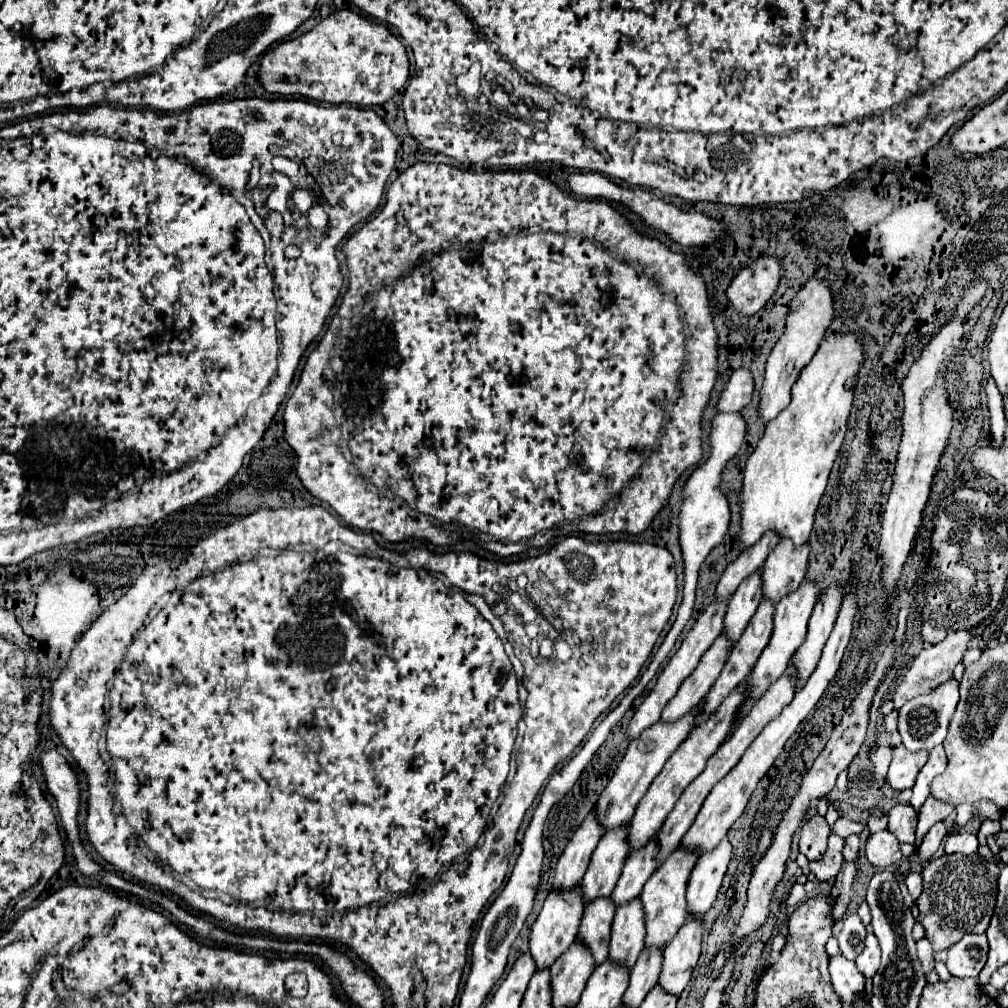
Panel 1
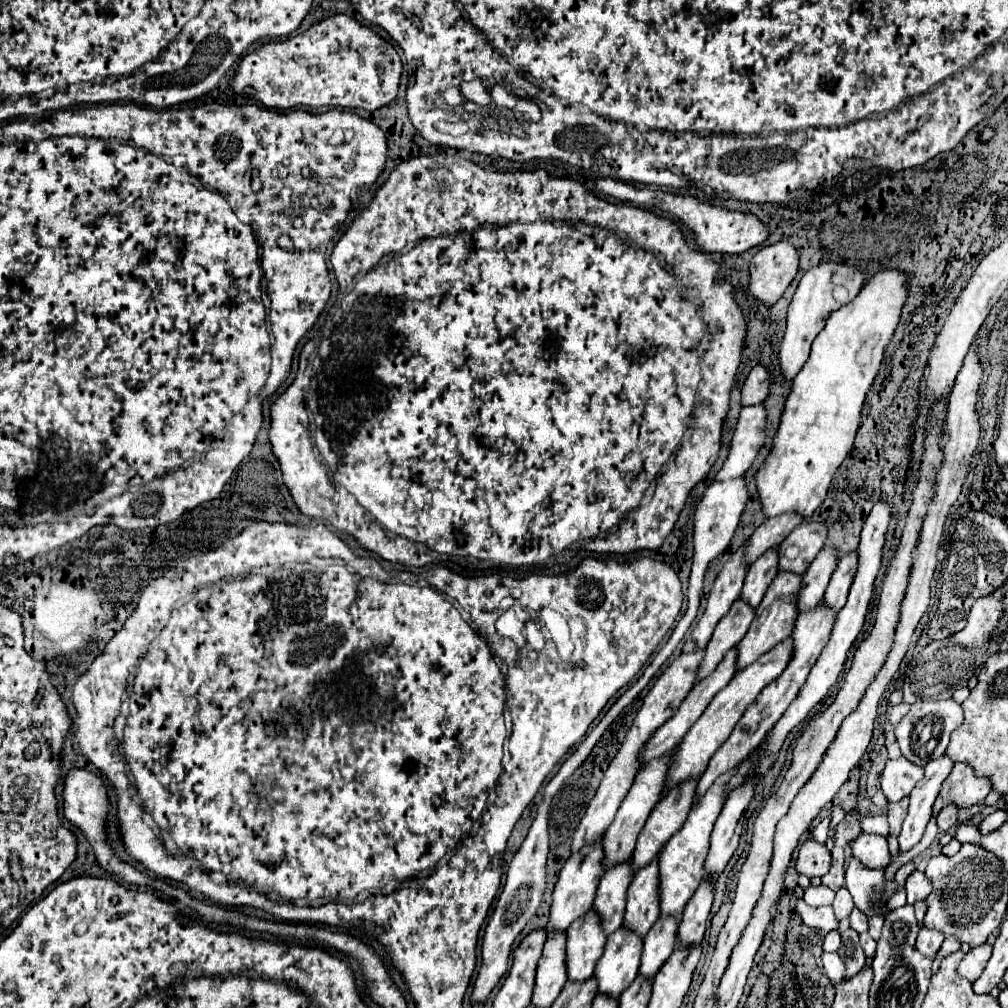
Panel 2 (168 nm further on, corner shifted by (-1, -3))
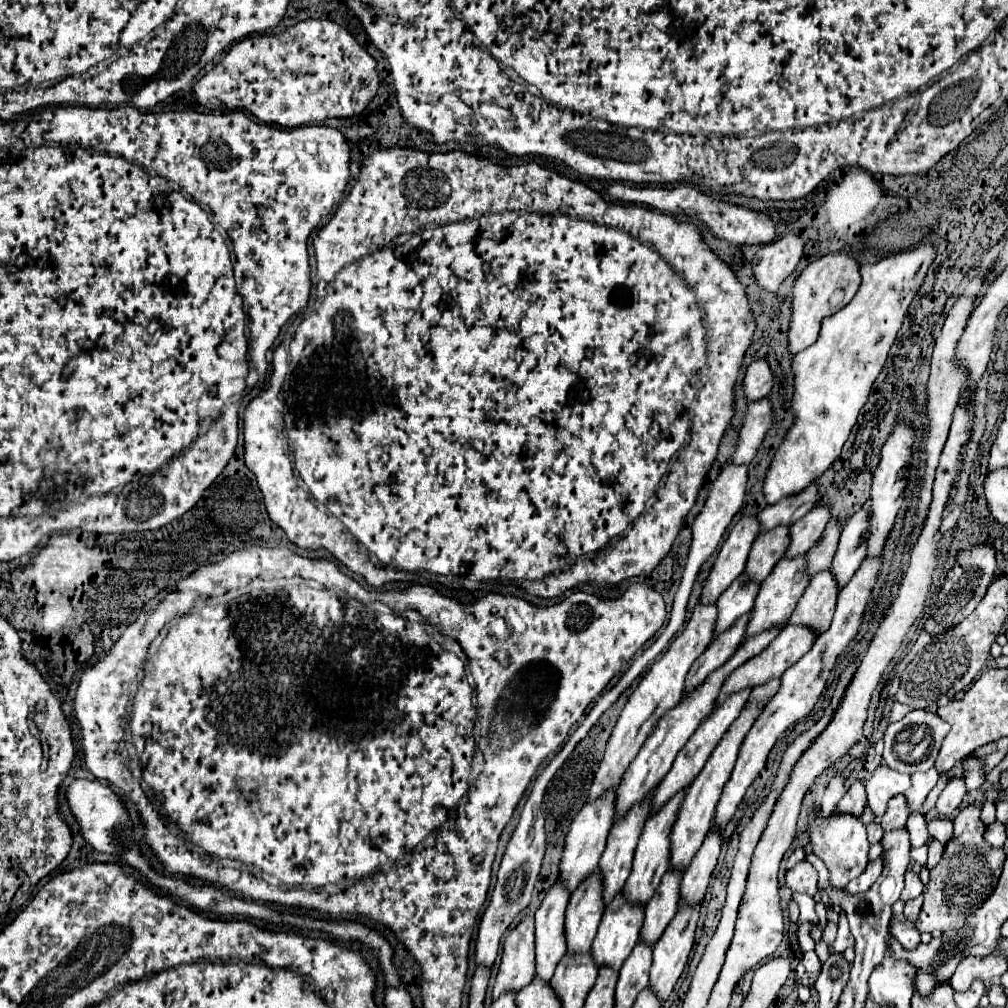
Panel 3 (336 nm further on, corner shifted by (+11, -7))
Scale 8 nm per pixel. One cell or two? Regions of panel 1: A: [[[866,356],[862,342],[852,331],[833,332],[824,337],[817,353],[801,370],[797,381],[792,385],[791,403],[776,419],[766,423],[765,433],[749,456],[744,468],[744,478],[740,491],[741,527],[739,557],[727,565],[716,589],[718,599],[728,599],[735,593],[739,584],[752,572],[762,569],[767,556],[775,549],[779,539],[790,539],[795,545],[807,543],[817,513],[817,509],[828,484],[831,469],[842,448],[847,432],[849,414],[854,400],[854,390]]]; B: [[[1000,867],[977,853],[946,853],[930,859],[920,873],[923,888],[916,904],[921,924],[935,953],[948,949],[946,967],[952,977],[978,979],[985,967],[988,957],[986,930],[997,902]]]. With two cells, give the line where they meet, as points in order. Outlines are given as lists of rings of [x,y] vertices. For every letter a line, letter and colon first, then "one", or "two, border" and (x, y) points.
A: two, border (780, 538), (772, 530), (768, 530), (751, 546), (741, 550)
B: two, border (985, 933), (967, 933), (948, 949)

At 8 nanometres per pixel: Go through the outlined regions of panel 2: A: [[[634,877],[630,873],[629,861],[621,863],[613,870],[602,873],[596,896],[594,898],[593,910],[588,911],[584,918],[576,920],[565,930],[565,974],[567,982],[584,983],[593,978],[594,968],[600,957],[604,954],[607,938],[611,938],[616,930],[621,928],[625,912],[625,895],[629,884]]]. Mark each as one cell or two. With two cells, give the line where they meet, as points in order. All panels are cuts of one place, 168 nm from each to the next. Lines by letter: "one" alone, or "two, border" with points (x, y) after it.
A: two, border (593, 910), (600, 924), (601, 933), (606, 938)

